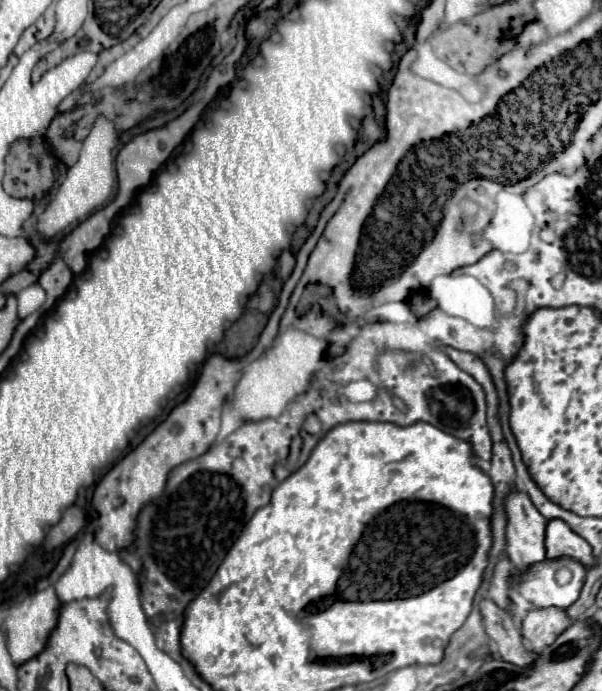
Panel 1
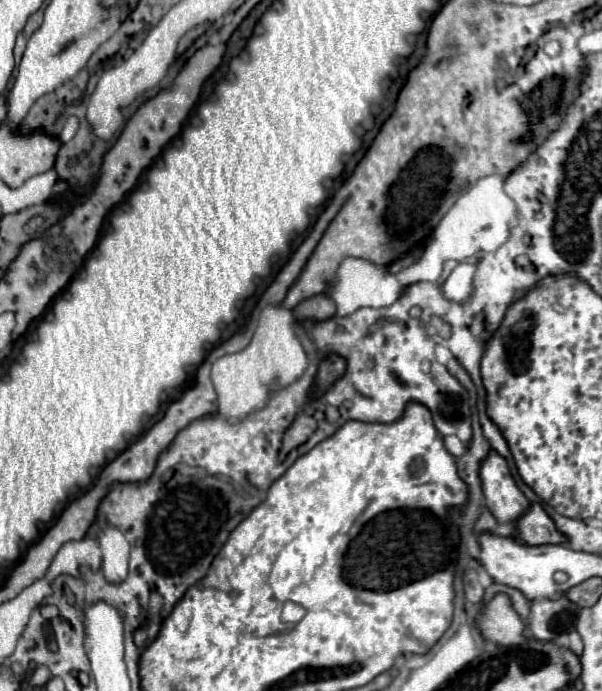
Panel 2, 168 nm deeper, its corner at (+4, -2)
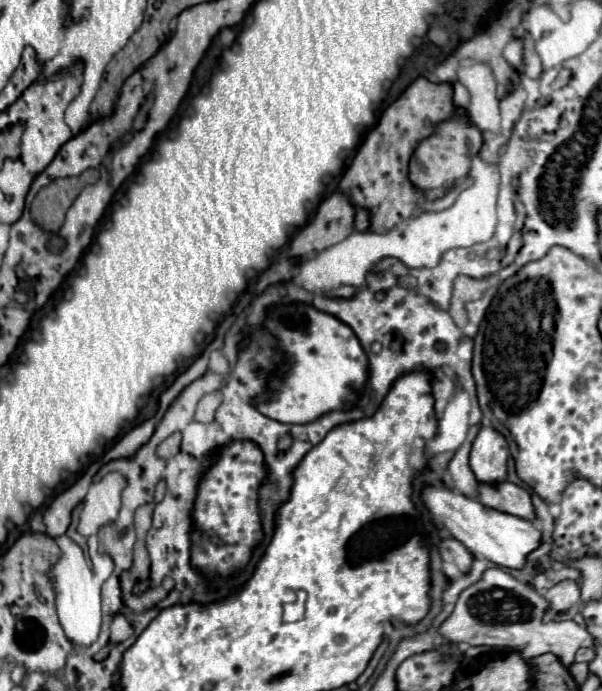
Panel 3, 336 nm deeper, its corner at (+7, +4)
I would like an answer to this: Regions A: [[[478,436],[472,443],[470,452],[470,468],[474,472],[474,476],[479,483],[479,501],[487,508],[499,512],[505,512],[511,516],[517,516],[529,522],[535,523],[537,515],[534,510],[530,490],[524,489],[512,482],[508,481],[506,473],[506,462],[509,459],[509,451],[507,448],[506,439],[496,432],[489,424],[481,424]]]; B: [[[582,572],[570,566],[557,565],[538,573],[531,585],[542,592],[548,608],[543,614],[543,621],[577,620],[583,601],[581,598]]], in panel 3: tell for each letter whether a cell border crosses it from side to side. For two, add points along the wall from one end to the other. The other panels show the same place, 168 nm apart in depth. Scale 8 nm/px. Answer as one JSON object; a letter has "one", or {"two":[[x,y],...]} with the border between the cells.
{"A":{"two":[[507,482],[492,483],[489,486],[484,483],[479,484]]},"B":{"two":[[579,584],[573,579],[564,579],[542,592]]}}

